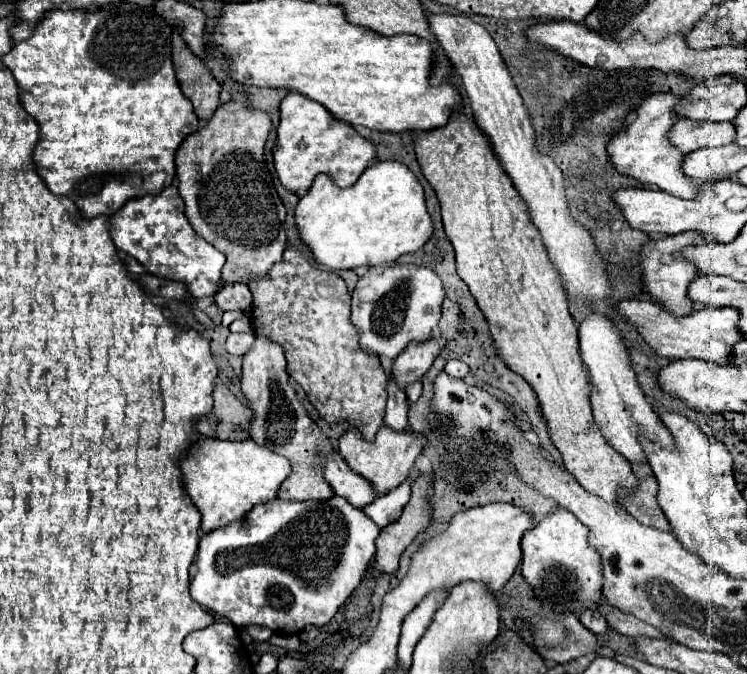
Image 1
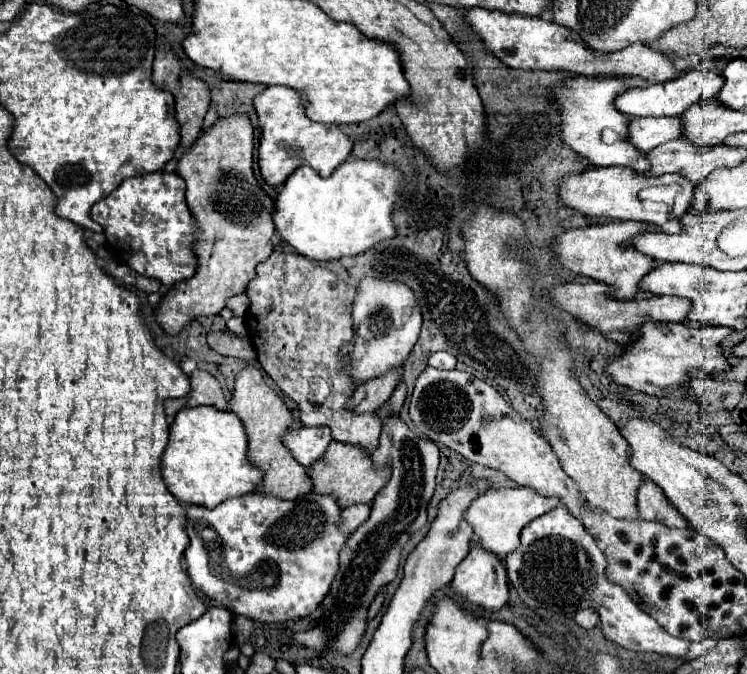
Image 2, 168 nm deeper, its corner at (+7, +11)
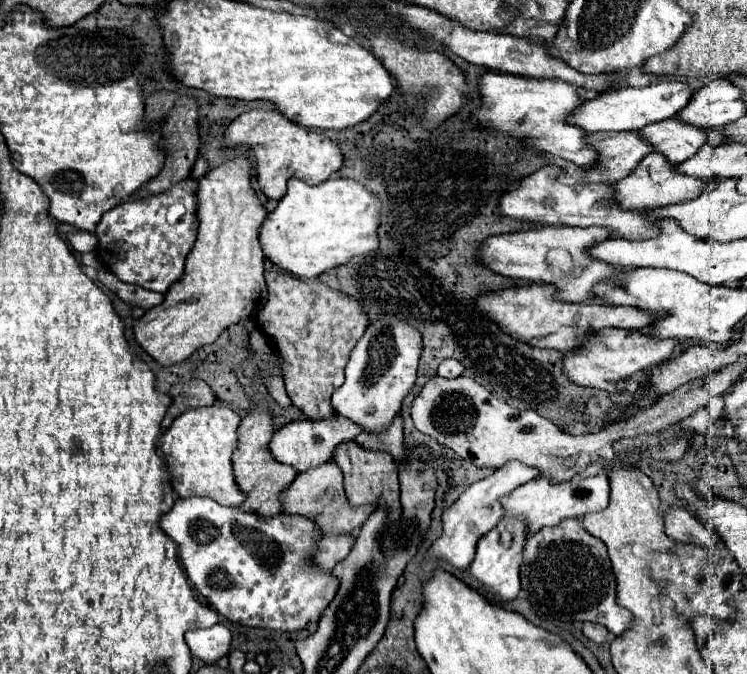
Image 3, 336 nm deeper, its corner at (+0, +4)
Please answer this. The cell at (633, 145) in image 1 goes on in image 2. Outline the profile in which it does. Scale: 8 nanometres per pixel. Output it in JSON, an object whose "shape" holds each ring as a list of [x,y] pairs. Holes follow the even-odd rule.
{"shape":[[[578,76],[560,92],[560,108],[564,108],[564,142],[576,152],[590,158],[596,166],[626,166],[638,174],[650,172],[650,162],[644,152],[628,140],[630,116],[622,114],[614,102],[630,86],[624,78],[586,78]]]}

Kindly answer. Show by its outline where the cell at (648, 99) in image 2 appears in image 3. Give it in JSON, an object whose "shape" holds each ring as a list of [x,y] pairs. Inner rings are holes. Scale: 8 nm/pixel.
{"shape":[[[679,81],[673,83],[653,83],[643,89],[627,87],[627,89],[617,89],[617,91],[607,91],[597,95],[591,101],[583,101],[569,117],[567,123],[575,123],[579,129],[587,133],[597,133],[597,131],[635,131],[639,127],[675,117],[691,99],[693,91]]]}

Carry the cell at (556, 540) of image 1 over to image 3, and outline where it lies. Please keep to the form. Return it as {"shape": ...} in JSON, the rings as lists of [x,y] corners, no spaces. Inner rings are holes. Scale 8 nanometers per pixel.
{"shape":[[[565,519],[563,523],[555,527],[543,527],[537,533],[527,537],[527,545],[523,551],[523,567],[521,567],[521,589],[527,593],[529,603],[545,613],[551,615],[563,623],[575,623],[575,621],[595,621],[605,625],[615,637],[621,635],[625,629],[631,627],[633,619],[631,613],[617,605],[615,601],[615,575],[611,569],[611,561],[607,557],[607,547],[601,539],[589,535],[579,519]]]}

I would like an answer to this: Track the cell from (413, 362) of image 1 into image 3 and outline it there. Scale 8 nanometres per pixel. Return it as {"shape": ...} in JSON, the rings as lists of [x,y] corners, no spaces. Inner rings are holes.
{"shape":[[[333,415],[331,419],[319,419],[319,421],[291,421],[285,427],[281,427],[279,431],[273,433],[271,441],[269,441],[269,453],[285,465],[295,467],[297,471],[307,471],[311,467],[319,467],[323,463],[327,463],[335,451],[335,447],[347,439],[353,439],[355,435],[359,435],[361,427],[351,423],[349,419],[337,417]]]}

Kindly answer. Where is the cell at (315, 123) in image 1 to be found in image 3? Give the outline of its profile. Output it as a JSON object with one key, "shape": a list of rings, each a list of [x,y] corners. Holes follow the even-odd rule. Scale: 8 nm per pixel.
{"shape":[[[253,109],[241,113],[227,129],[223,137],[223,147],[249,147],[255,157],[255,173],[259,189],[269,199],[281,199],[285,195],[285,185],[291,177],[297,177],[309,185],[319,185],[327,181],[343,163],[343,155],[331,139],[323,137],[315,131],[299,127],[287,121],[279,111],[263,111]]]}

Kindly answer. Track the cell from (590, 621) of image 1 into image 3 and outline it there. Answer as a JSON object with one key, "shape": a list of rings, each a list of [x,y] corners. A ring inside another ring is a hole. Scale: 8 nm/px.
{"shape":[[[583,623],[583,635],[595,643],[605,643],[609,639],[609,631],[599,623]]]}

